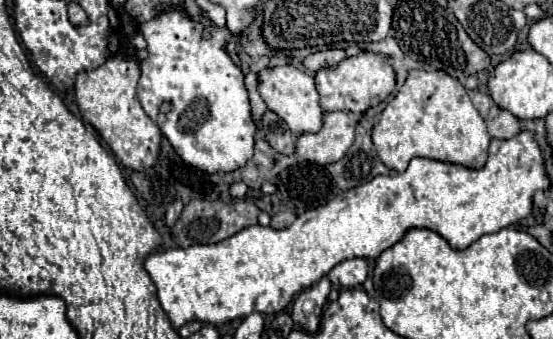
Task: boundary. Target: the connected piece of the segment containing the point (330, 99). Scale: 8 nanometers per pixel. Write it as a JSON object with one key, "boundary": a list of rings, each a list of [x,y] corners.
{"boundary":[[[361,52],[357,56],[343,58],[337,66],[321,68],[315,72],[315,86],[321,96],[321,108],[325,112],[341,110],[341,112],[353,112],[363,114],[367,108],[375,106],[375,102],[385,100],[393,88],[395,88],[395,72],[385,56],[379,56],[375,52]]]}

